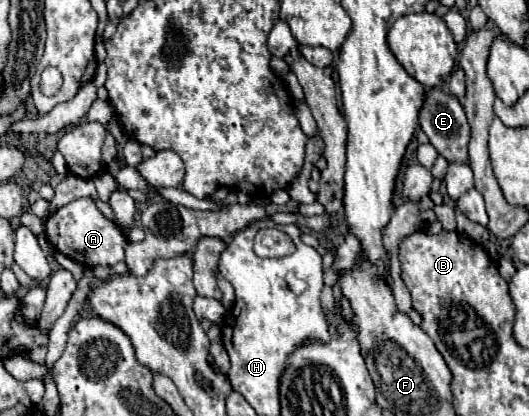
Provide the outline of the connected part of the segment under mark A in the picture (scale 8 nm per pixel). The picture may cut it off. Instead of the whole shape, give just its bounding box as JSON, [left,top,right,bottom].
[45,199,127,267]

